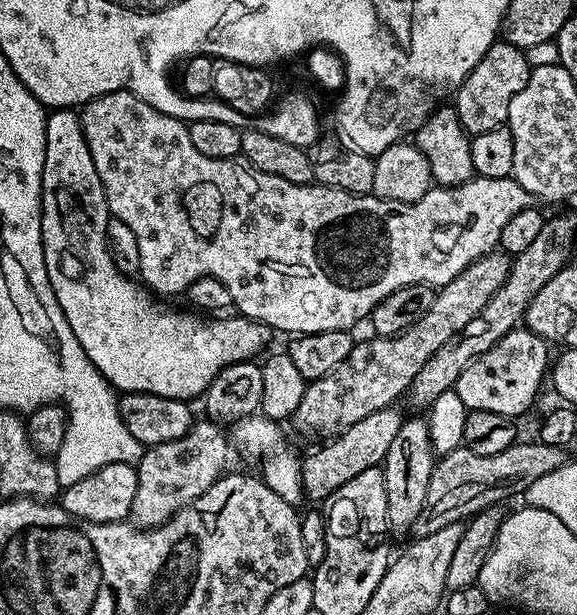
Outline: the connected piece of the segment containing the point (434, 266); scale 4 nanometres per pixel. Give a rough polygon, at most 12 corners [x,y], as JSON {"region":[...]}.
{"region":[[131,92],[80,112],[151,293],[350,330],[536,198],[411,204],[204,158]]}

